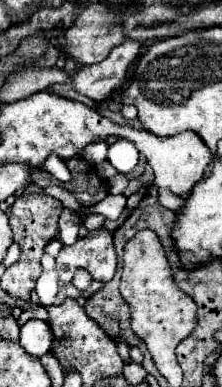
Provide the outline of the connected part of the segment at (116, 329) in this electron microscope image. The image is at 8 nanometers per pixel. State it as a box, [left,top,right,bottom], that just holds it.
[84,275,146,369]

